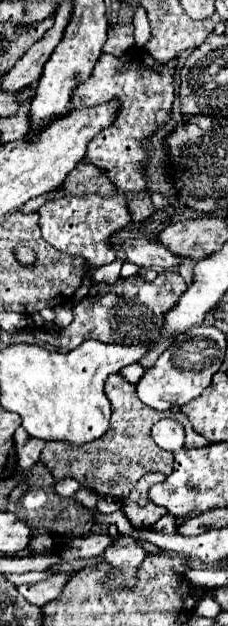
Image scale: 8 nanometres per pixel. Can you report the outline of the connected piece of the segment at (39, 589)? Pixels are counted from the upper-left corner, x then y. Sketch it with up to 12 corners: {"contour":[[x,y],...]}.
{"contour":[[57,572],[43,582],[17,586],[35,606],[45,606],[61,594],[71,574]]}

